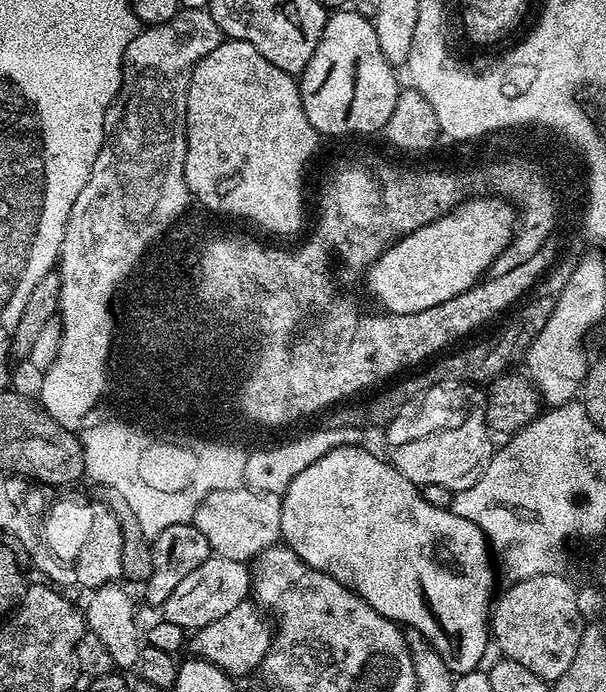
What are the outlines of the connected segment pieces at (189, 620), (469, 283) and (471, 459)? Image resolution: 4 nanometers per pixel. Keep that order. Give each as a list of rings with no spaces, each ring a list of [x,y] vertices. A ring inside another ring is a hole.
[[[215,554],[209,555],[198,570],[190,570],[182,582],[174,589],[174,594],[166,598],[162,605],[163,619],[174,622],[174,626],[182,626],[186,630],[195,630],[202,626],[210,626],[222,614],[234,610],[250,596],[250,568],[243,560],[231,560]]]
[[[467,199],[451,212],[401,237],[390,250],[383,252],[367,269],[368,288],[383,311],[428,312],[468,288],[475,288],[498,254],[512,241],[517,224],[517,217],[506,200]]]
[[[478,414],[467,416],[462,426],[450,430],[438,430],[437,433],[416,438],[391,449],[390,463],[393,464],[411,484],[423,486],[446,486],[453,494],[474,486],[482,478],[484,467],[492,461],[494,443],[488,433],[489,425],[485,417]]]

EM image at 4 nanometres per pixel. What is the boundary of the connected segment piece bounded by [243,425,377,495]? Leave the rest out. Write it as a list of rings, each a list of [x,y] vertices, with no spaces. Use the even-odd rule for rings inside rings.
[[[366,426],[324,428],[310,432],[306,436],[300,436],[280,446],[258,450],[254,453],[250,452],[247,455],[246,469],[243,475],[245,487],[252,488],[256,492],[281,495],[302,470],[312,465],[318,458],[324,457],[332,449],[351,446],[373,451],[377,447],[375,445],[376,436],[370,432],[371,427]]]

